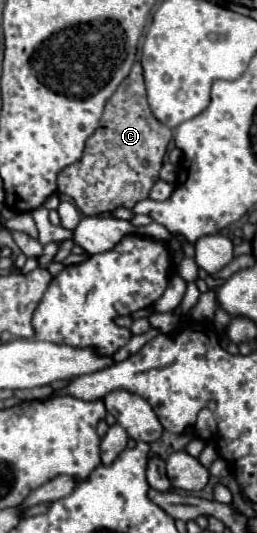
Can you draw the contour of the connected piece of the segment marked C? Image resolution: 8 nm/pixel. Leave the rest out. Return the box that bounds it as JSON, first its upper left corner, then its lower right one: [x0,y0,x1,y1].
[58,62,172,216]

